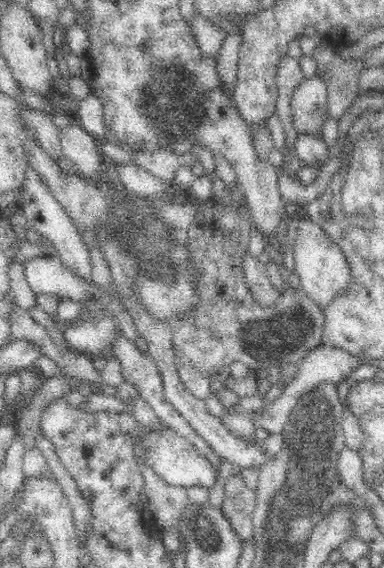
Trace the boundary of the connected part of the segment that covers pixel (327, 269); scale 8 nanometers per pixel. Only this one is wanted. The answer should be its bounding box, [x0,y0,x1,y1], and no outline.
[292,214,350,308]

